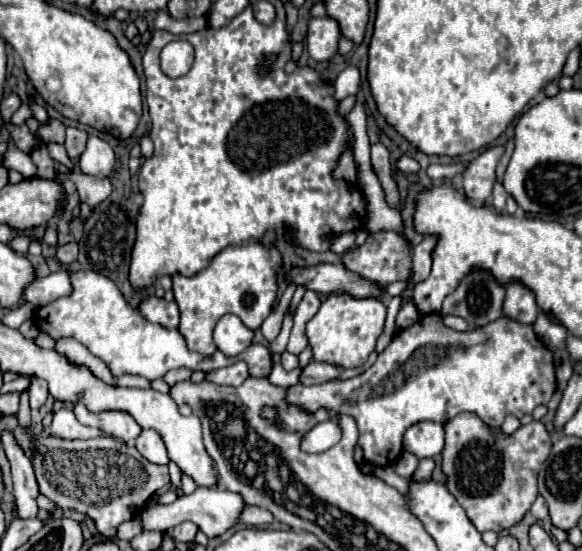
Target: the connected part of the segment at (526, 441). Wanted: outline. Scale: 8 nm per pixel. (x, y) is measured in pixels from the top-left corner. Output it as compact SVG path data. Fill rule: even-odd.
M460 413L454 419L450 419L446 425L446 445L442 449L442 473L446 477L444 487L448 493L454 495L454 499L464 507L468 519L474 523L474 527L484 531L504 531L512 525L520 523L522 517L528 513L532 501L538 497L538 471L542 463L548 459L552 441L550 433L540 421L532 421L528 425L520 425L512 435L504 435L502 431L492 433L492 429L480 421L476 413Z

